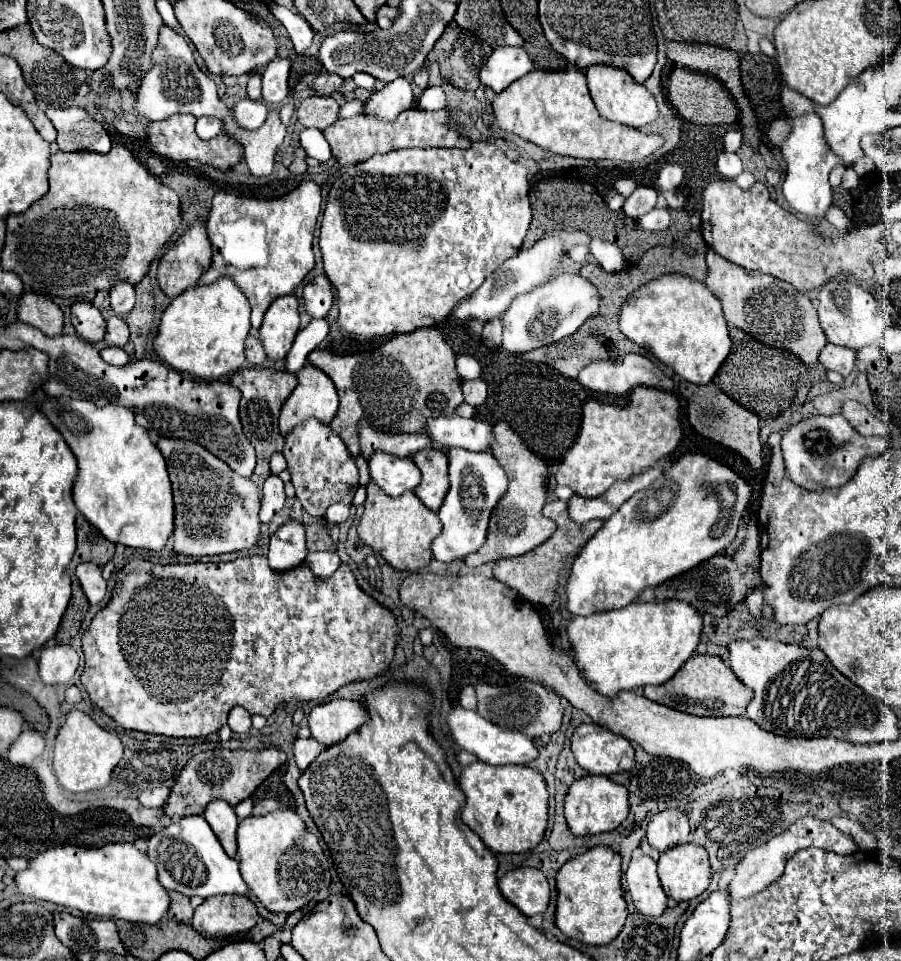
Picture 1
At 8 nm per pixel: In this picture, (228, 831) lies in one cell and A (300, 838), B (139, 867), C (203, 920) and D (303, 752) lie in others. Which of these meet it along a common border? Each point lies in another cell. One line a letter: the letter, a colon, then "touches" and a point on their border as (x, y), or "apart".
A: touches (236, 840)
B: apart
C: apart
D: apart

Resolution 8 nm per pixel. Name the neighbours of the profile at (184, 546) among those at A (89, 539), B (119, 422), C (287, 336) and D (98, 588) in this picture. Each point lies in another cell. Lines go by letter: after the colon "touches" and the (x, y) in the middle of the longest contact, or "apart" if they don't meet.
A: apart
B: touches (171, 486)
C: apart
D: apart

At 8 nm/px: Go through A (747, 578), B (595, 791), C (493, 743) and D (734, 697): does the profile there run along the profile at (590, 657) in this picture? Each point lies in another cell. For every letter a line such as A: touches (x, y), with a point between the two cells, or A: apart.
A: touches (675, 599)
B: apart
C: apart
D: touches (670, 677)

